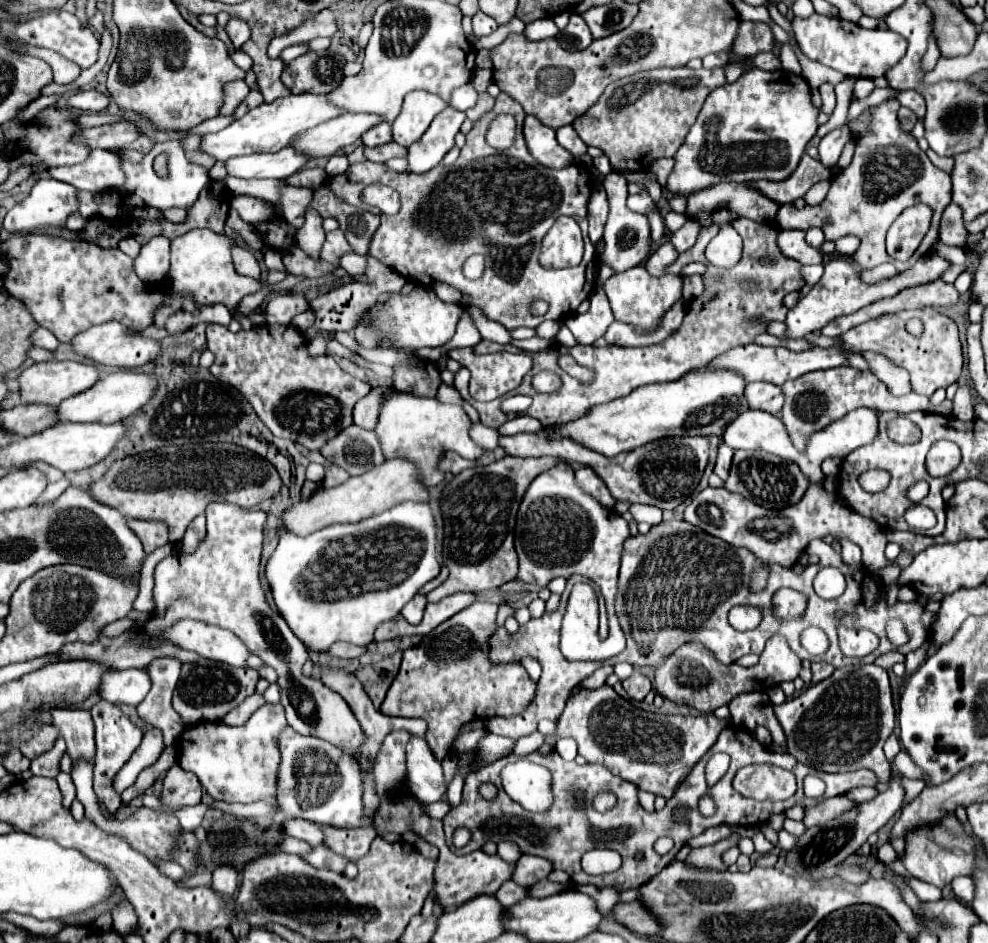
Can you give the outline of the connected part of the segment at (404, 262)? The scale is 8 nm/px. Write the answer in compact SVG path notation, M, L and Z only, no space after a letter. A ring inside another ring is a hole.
M500 93L494 109L476 121L466 135L466 145L452 167L436 165L430 171L416 175L396 173L382 163L364 161L352 163L346 173L332 177L328 183L338 199L354 207L364 207L380 217L380 227L370 241L370 257L410 281L434 289L440 299L464 307L482 307L488 319L502 323L506 329L538 327L546 319L562 321L562 317L576 313L578 305L590 297L596 285L596 249L588 237L584 237L584 259L578 267L544 269L538 263L540 243L556 217L568 215L576 219L576 223L586 219L586 203L592 183L586 169L580 169L578 165L560 171L538 165L538 161L526 151L522 137L524 117L526 113L520 103L506 93ZM500 113L516 117L516 141L504 151L488 147L486 143L490 121ZM370 183L388 185L400 195L400 211L396 215L382 215L380 209L368 207L360 201L362 189ZM474 253L486 257L486 269L480 279L466 279L462 265ZM532 299L548 301L548 313L532 317L528 313Z

